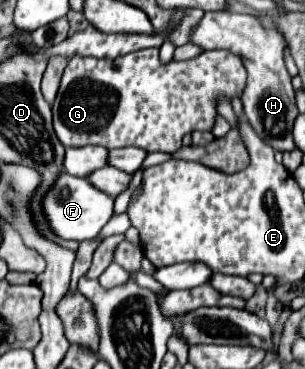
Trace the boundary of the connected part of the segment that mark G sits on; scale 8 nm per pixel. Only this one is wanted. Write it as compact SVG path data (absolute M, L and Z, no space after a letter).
M142 49L116 59L72 57L64 69L58 95L52 103L54 131L64 147L104 145L106 149L140 147L148 153L174 153L182 145L182 137L192 131L212 131L218 117L218 99L242 97L246 89L246 67L242 59L230 51L204 51L190 61L170 61L166 65L158 59L158 49Z

